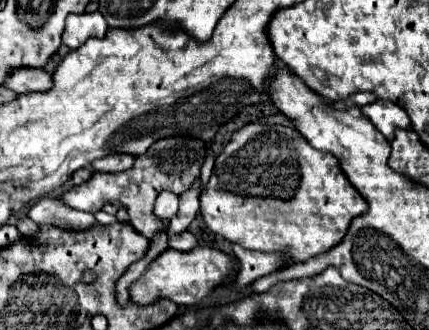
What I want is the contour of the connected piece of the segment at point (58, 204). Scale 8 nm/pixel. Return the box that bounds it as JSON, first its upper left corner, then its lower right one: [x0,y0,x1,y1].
[29,198,95,230]

